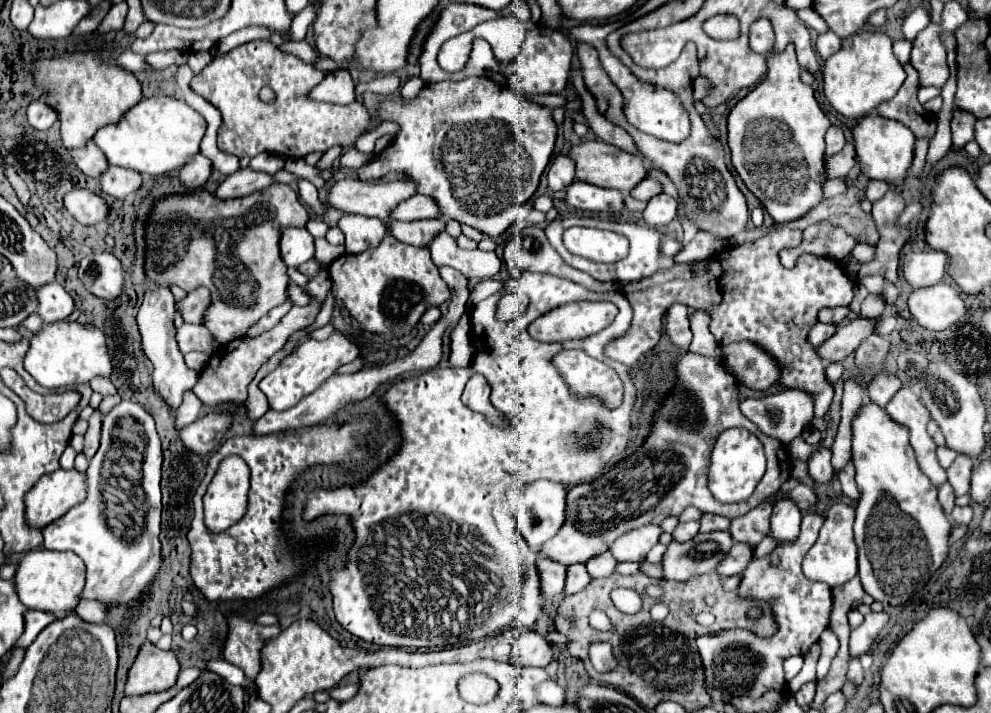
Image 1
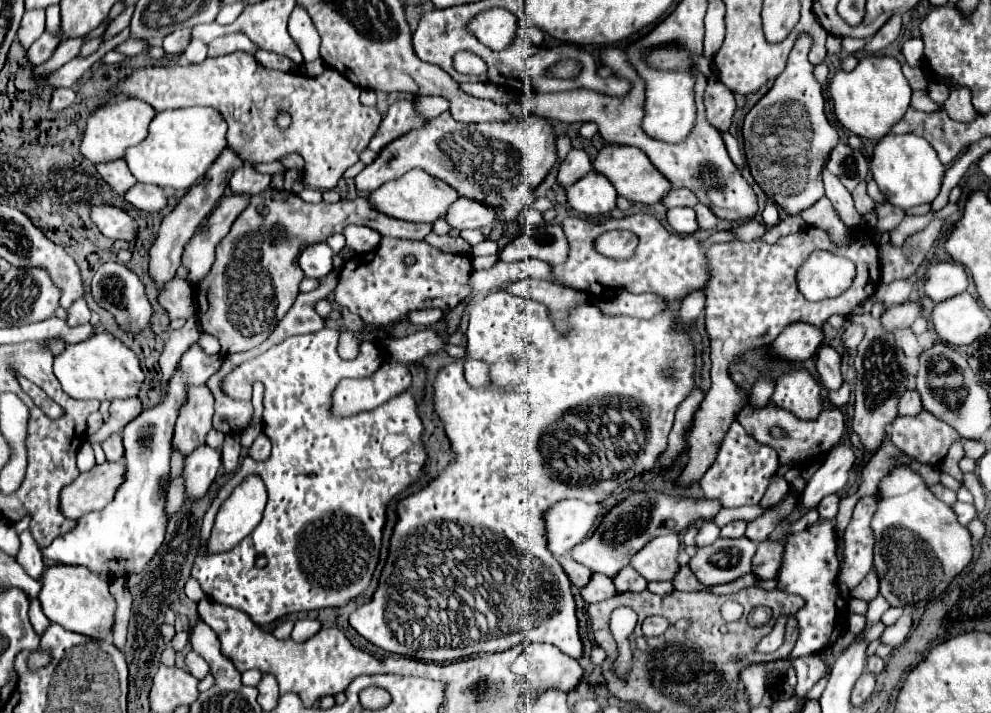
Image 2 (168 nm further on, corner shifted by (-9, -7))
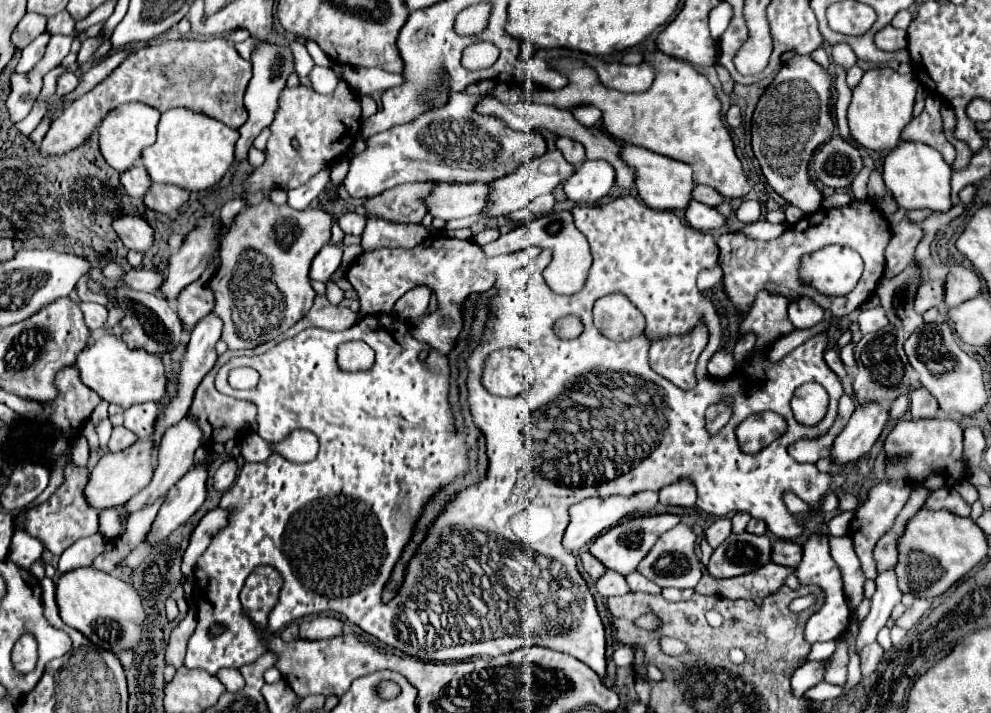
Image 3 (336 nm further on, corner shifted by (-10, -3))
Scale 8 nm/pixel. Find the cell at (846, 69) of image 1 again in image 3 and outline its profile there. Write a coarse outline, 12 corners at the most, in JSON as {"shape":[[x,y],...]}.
{"shape":[[865,71],[847,109],[851,139],[891,151],[919,81]]}

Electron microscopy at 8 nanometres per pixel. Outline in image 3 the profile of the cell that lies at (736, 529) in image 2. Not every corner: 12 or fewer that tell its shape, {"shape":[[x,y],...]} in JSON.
{"shape":[[735,513],[733,533],[743,533],[749,519],[749,513]]}

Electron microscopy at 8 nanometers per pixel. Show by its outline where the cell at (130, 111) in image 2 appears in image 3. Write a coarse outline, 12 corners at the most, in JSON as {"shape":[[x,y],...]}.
{"shape":[[143,103],[113,109],[99,127],[105,161],[131,169],[157,137],[161,113]]}

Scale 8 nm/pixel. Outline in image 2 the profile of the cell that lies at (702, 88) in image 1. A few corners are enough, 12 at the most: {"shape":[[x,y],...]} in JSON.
{"shape":[[720,81],[706,83],[708,121],[728,131],[736,101]]}

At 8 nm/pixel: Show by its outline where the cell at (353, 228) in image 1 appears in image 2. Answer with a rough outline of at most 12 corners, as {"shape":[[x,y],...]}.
{"shape":[[366,225],[344,227],[356,253],[378,247],[382,235]]}

